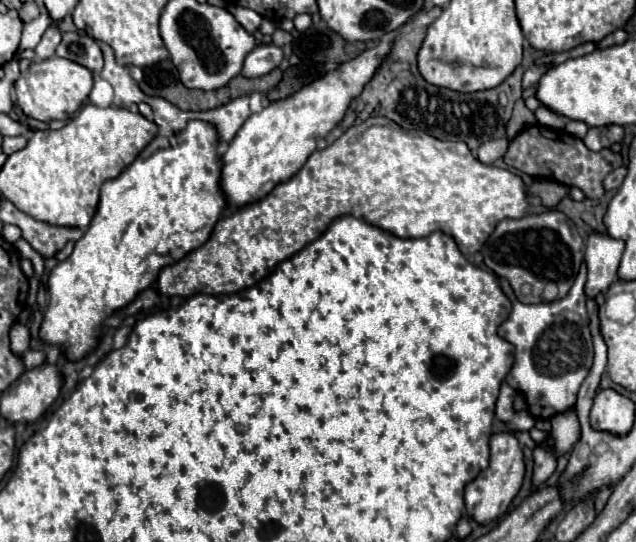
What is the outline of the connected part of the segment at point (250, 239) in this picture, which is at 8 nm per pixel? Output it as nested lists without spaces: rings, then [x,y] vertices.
[[[369,118],[363,124],[351,126],[337,142],[323,150],[315,150],[307,164],[289,180],[275,186],[265,198],[239,206],[225,214],[211,238],[185,254],[179,262],[165,266],[157,278],[161,296],[189,298],[195,294],[237,294],[259,280],[267,278],[279,262],[291,258],[301,248],[317,240],[327,226],[345,214],[357,216],[371,226],[377,226],[399,238],[423,238],[441,230],[457,242],[459,250],[467,256],[485,244],[495,224],[505,218],[521,218],[525,214],[525,186],[521,178],[509,170],[481,164],[467,148],[465,142],[443,142],[425,132],[403,130],[387,118]]]

